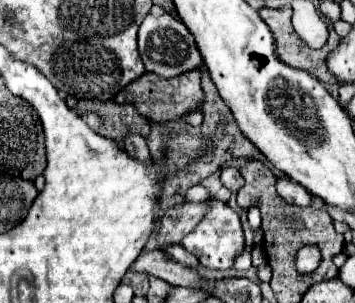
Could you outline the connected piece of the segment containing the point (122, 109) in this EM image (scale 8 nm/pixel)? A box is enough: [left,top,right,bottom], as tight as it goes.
[78,100,150,142]

